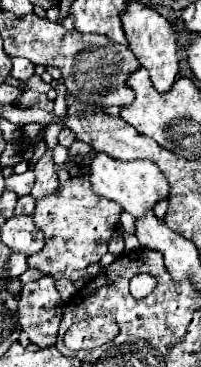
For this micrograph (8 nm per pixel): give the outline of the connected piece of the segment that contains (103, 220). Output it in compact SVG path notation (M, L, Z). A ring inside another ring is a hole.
M90 152L84 162L80 164L80 174L76 176L70 176L66 182L60 182L58 190L52 192L52 194L46 194L42 198L36 198L36 208L34 208L34 214L32 214L32 220L34 224L42 230L44 234L44 248L38 252L38 254L32 254L28 256L28 268L36 268L44 274L50 274L54 276L56 280L60 278L66 278L70 282L76 282L80 278L86 276L86 266L88 264L94 264L98 262L106 250L108 250L108 242L112 238L112 234L116 232L116 224L120 220L120 214L122 214L122 206L118 206L116 202L112 200L106 200L106 198L98 198L90 186L90 158L94 158L94 152Z

